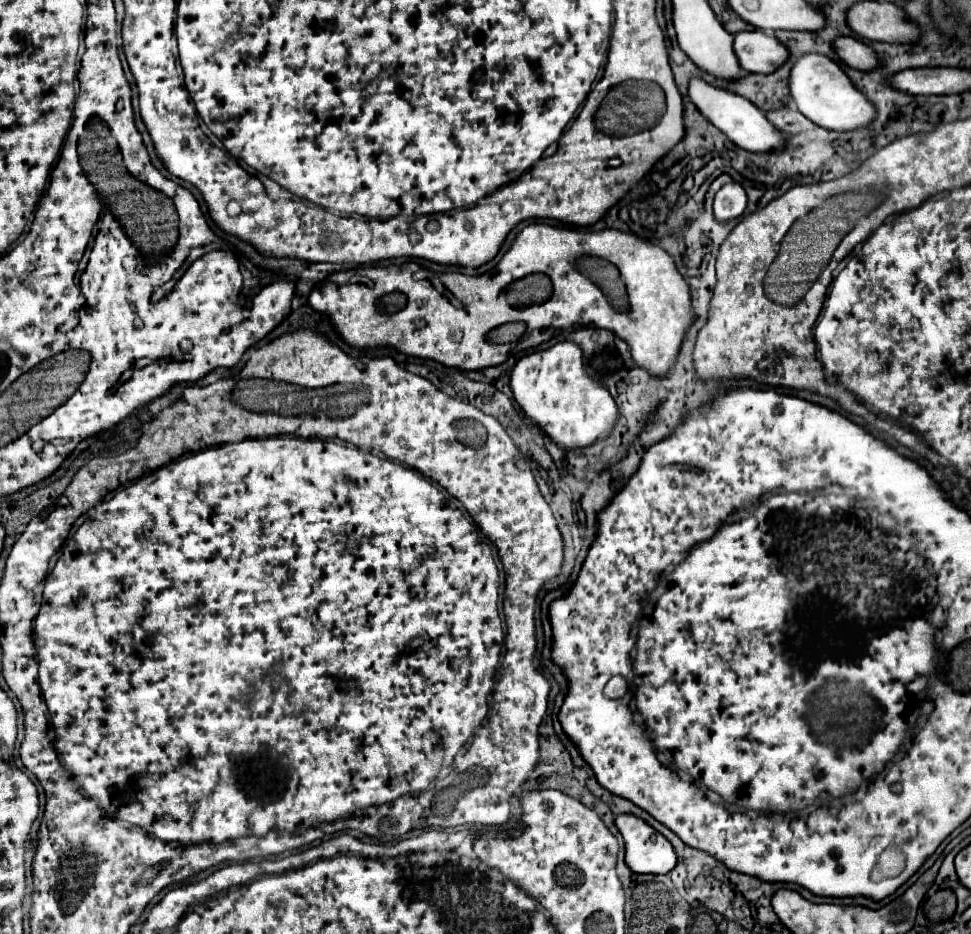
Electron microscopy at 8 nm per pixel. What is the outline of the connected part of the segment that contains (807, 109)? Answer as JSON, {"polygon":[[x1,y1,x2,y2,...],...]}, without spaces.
{"polygon":[[805,54,803,58,799,58,791,68,789,88,797,110,821,128,835,132,849,132,869,126,877,118,877,108,873,106,873,102,867,100,867,96,853,86,853,82,841,70,841,66,827,56]]}

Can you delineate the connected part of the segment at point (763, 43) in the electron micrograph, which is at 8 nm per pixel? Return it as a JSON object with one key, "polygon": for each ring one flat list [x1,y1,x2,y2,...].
{"polygon":[[763,30,735,34,735,54,745,72,775,72,789,58,789,50,773,34]]}

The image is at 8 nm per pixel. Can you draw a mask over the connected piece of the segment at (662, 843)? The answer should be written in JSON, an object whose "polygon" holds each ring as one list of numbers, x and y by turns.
{"polygon":[[621,814,615,824,625,840,625,862,637,874,667,874,675,868,677,856,665,836,655,832,645,820]]}

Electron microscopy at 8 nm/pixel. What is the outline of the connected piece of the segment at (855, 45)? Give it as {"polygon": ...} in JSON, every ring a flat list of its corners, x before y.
{"polygon":[[837,38,833,42,833,46,835,46,835,52,839,54,839,58,851,68,871,72,879,66,877,64,879,56,875,54,875,50,857,38]]}

